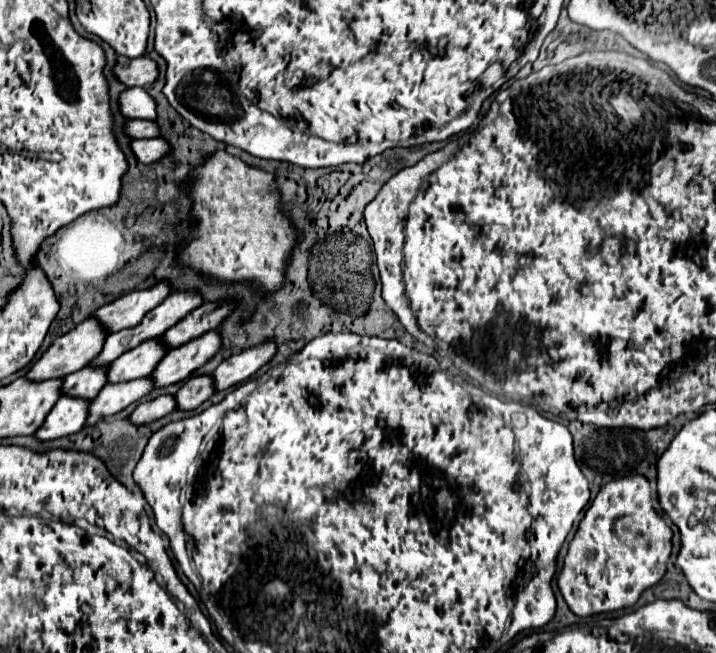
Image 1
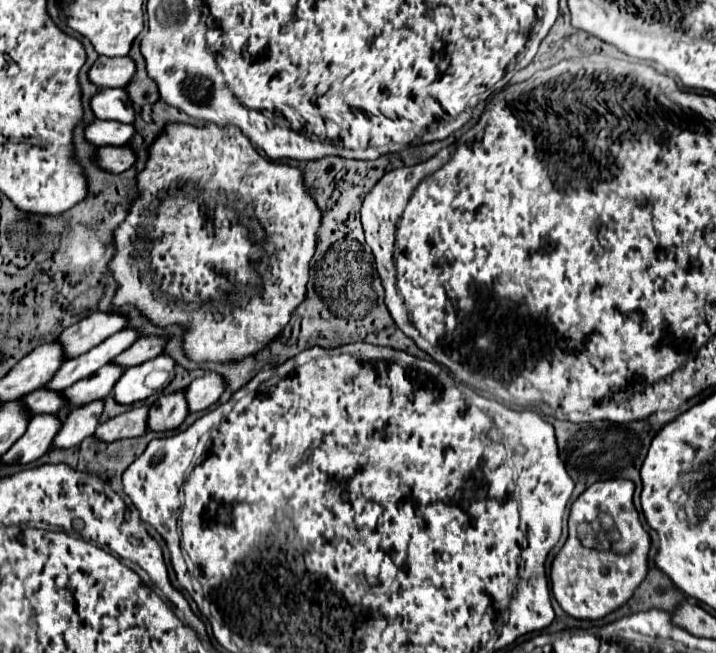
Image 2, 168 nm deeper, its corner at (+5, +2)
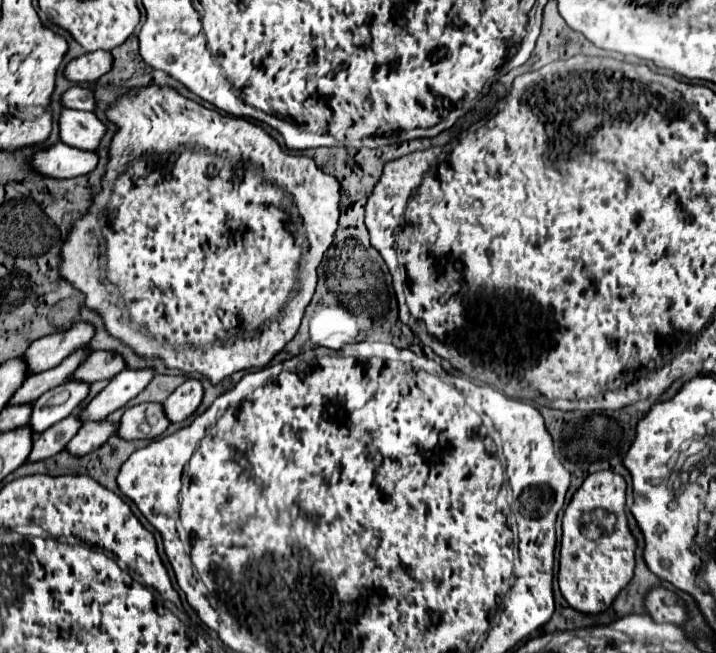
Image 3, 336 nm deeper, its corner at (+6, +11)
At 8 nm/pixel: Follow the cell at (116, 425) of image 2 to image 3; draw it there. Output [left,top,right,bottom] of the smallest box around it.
[66,421,118,457]

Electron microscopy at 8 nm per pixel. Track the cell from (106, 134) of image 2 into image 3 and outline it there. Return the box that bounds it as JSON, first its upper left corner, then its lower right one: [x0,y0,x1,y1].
[58,109,106,151]

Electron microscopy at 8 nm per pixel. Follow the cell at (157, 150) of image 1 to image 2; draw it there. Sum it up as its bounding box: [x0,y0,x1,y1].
[97,146,135,172]

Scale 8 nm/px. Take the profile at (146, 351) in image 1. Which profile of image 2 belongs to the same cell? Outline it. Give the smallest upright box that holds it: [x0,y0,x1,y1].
[65,362,125,408]

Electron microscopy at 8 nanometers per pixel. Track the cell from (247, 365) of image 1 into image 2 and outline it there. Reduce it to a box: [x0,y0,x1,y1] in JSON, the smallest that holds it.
[185,372,225,412]

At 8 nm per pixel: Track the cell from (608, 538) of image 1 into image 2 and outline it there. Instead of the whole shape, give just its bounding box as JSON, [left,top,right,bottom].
[551,478,651,620]

